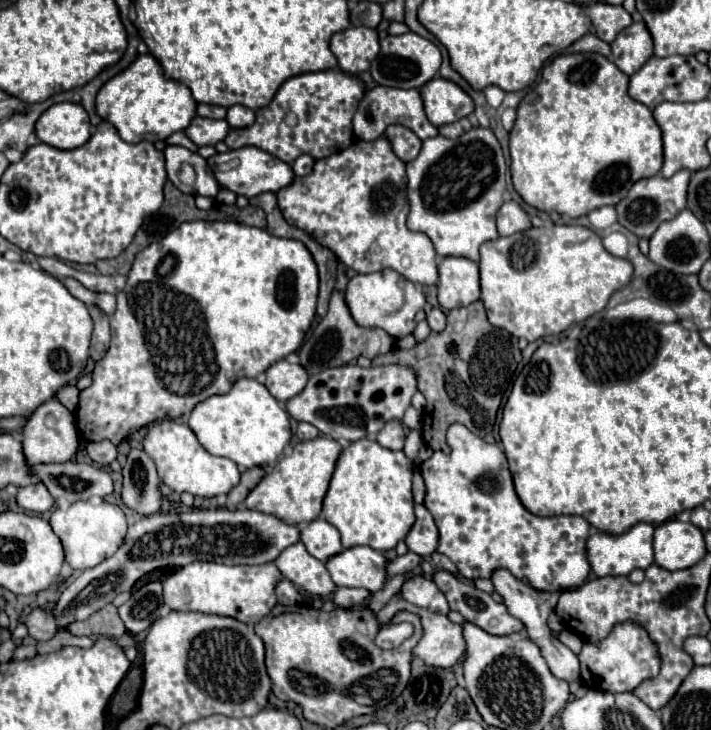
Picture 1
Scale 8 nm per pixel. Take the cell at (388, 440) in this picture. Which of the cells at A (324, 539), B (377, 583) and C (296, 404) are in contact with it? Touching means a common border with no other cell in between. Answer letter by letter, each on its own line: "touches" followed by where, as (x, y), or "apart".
A: apart
B: apart
C: touches (384, 424)

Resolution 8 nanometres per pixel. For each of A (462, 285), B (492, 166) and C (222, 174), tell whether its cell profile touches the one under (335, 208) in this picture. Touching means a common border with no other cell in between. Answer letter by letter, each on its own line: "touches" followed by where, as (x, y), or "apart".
A: touches (437, 272)
B: touches (408, 214)
C: touches (286, 186)

